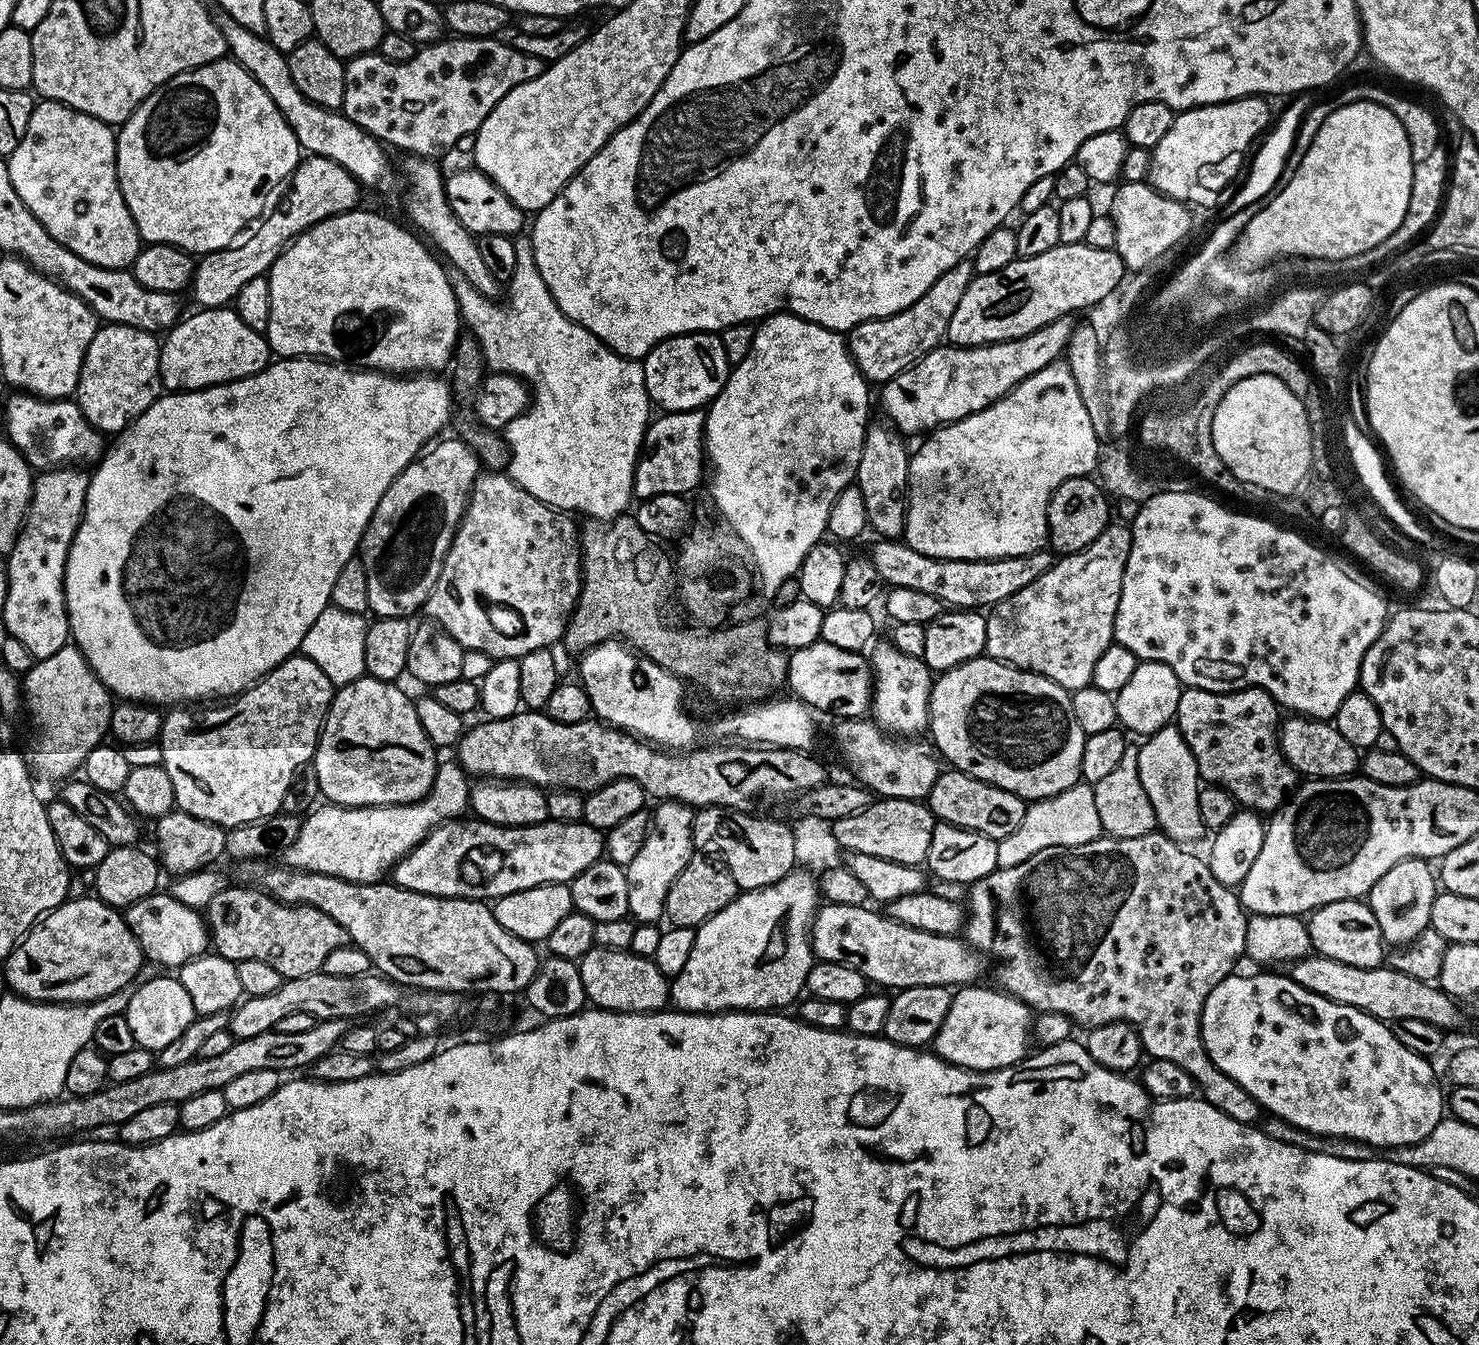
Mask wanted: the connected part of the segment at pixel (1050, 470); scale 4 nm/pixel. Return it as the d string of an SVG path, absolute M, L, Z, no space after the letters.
M1064 362L1048 364L1042 370L1030 374L1030 378L1014 385L1003 398L994 402L989 408L983 408L980 412L970 414L961 420L955 420L952 424L943 425L935 429L925 440L928 441L917 452L913 451L910 456L907 490L908 517L904 523L903 539L914 550L918 550L918 554L947 560L1001 560L1041 551L1049 543L1048 503L1054 490L1058 490L1058 486L1062 486L1062 482L1070 478L1091 477L1097 471L1097 464L1102 453L1101 437L1097 436L1094 430L1094 422L1090 422L1090 414L1086 414L1086 406L1074 382L1074 374Z

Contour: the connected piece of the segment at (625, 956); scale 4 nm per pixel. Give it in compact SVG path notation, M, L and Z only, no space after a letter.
M591 948L579 960L587 1003L605 1012L658 1012L669 1003L670 980L649 957L633 952Z

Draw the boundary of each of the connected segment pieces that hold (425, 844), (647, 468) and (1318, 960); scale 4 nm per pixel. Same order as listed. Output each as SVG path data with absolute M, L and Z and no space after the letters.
M457 818L438 825L413 852L400 859L390 873L395 884L399 888L431 896L495 902L506 894L530 890L539 884L568 884L605 855L605 833L583 822L560 824L556 820L548 820L525 828L503 828L500 824L488 824L479 818L472 818L469 824L464 822Z
M691 408L685 412L664 412L649 423L644 432L644 447L636 459L632 490L637 501L655 496L684 496L699 486L700 479L702 484L706 476L704 417L701 409Z
M1309 954L1292 961L1286 974L1298 986L1335 1004L1354 1006L1375 1020L1391 1022L1398 1018L1422 1018L1424 1022L1445 1030L1451 1030L1460 1024L1460 1008L1456 1005L1459 1003L1447 992L1443 992L1435 983L1427 984L1418 978L1409 978L1407 974L1387 966L1346 966L1346 962L1334 962L1334 958Z

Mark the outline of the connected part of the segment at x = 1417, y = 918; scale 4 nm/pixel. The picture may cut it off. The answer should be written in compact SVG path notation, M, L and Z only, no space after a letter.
M1403 860L1398 866L1390 866L1378 882L1369 890L1366 903L1378 918L1378 926L1384 935L1384 943L1388 946L1408 944L1422 930L1430 927L1430 906L1434 906L1434 898L1438 891L1438 876L1433 865L1426 860Z

